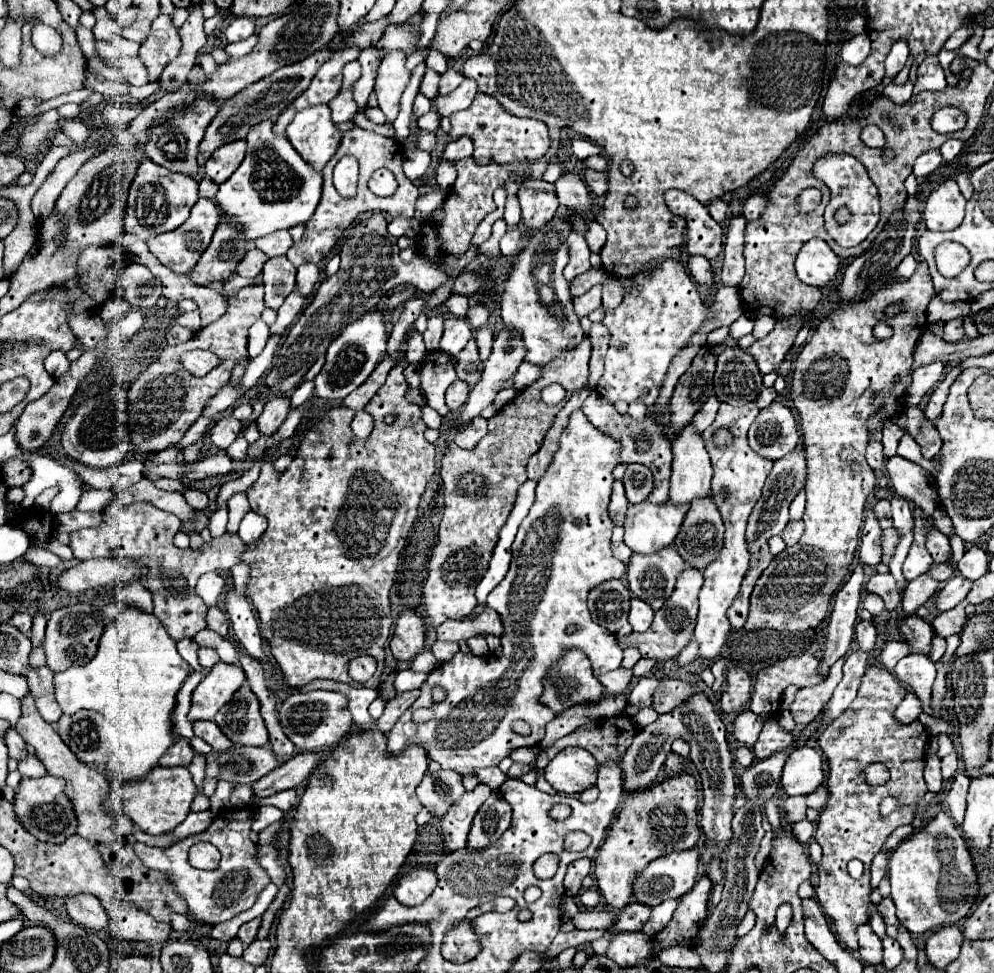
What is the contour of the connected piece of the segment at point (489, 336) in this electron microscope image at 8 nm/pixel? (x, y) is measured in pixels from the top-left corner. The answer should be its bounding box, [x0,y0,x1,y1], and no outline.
[475,325,493,361]

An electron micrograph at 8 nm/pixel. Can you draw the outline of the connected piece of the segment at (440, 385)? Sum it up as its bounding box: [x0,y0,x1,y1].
[421,353,457,417]

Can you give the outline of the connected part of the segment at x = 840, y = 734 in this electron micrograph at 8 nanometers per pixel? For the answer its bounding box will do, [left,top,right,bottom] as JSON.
[815,689,929,955]

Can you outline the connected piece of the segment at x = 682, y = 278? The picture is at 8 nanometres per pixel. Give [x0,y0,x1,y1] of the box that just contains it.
[599,261,709,405]

